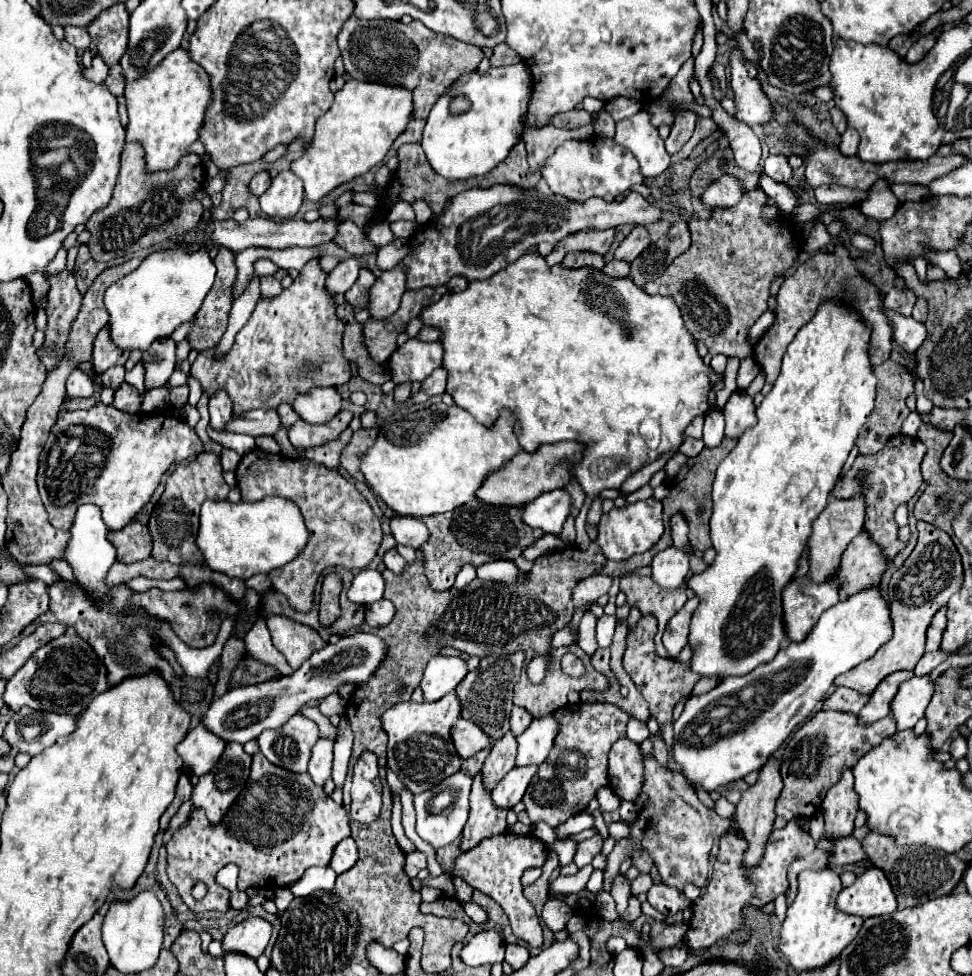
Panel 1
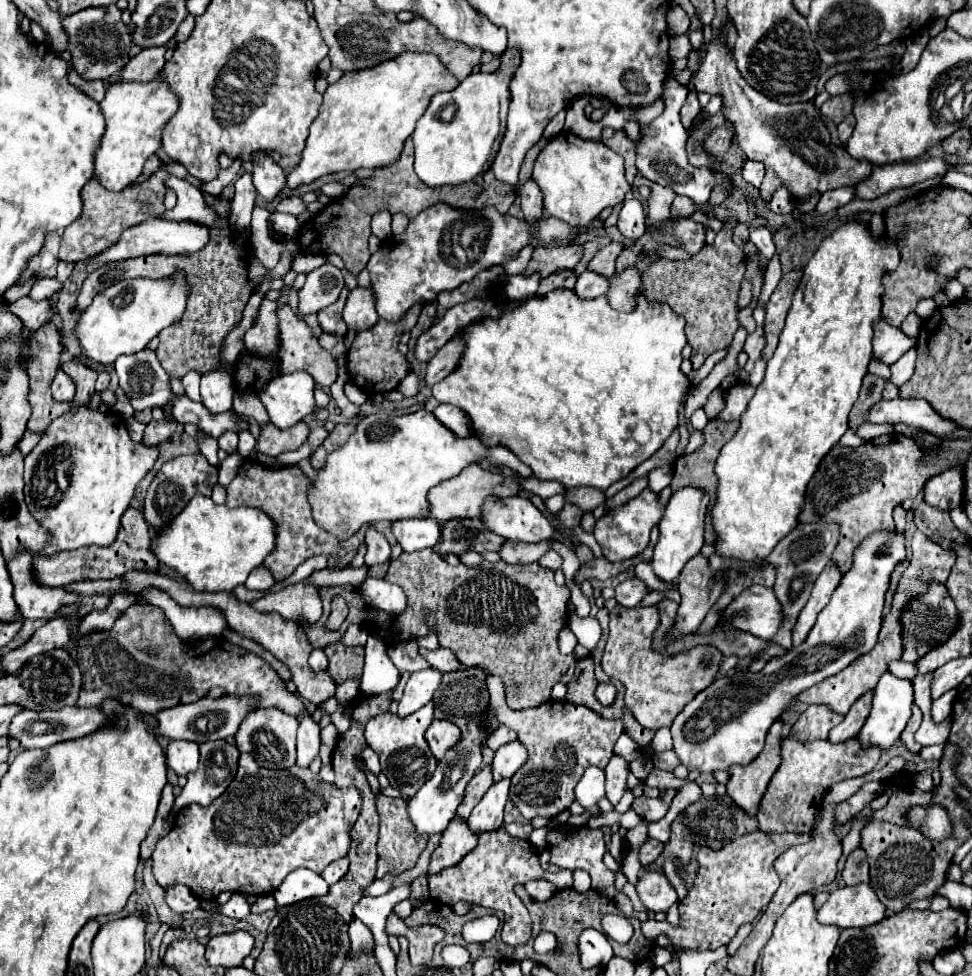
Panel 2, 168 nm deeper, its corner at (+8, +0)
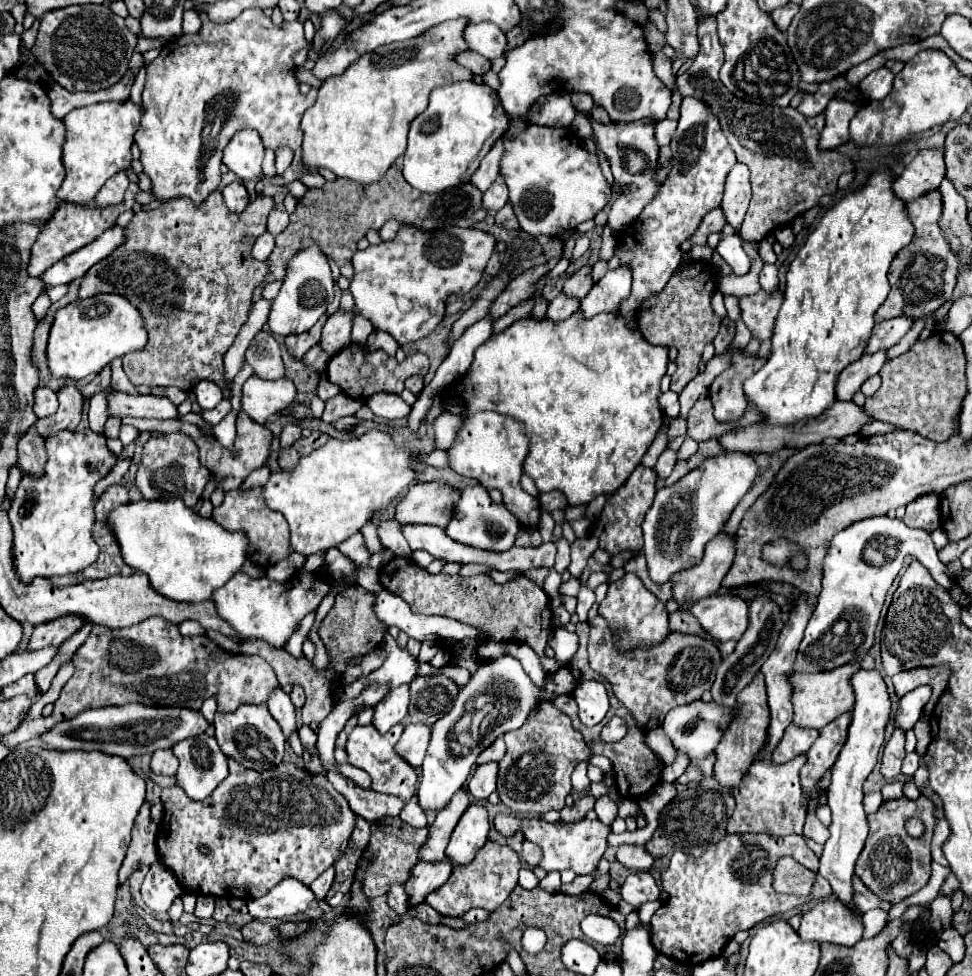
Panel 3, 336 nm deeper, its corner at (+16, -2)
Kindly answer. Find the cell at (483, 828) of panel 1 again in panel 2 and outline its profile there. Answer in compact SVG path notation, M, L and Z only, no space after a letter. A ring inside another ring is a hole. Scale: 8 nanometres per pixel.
M454 817L448 829L442 833L438 849L432 853L432 863L428 873L438 873L444 867L452 867L464 859L468 851L472 851L478 843L478 833L468 829L468 821Z

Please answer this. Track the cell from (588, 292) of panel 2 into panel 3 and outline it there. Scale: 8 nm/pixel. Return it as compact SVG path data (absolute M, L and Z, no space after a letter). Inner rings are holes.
M558 295L550 305L548 305L548 311L546 311L546 319L548 321L564 321L568 319L576 309L578 309L578 301L576 299L570 299L570 297L564 297L564 295Z

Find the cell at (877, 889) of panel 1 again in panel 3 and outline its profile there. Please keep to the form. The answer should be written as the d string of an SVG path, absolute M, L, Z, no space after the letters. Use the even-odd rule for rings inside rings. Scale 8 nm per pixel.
M824 899L808 913L804 913L798 935L804 941L832 943L852 947L862 939L864 923L844 907L838 899Z

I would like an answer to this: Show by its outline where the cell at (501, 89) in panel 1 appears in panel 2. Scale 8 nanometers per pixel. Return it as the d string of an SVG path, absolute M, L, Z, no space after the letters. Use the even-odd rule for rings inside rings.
M506 49L506 53L502 55L502 65L494 73L472 73L456 89L432 97L428 109L418 119L416 129L412 133L414 155L416 155L414 169L416 175L428 187L466 183L482 173L484 165L488 163L492 145L500 133L501 121L507 121L510 77L516 73L518 65L520 65L520 53L516 49ZM472 163L484 163L484 165L472 167ZM462 169L478 169L478 171L472 173Z

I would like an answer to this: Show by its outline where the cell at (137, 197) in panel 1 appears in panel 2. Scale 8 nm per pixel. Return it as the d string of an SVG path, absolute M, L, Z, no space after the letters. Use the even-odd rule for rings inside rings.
M160 167L154 175L150 175L146 181L138 185L130 185L122 191L110 191L102 189L100 181L90 179L84 189L82 189L82 199L84 199L84 211L82 215L64 229L62 235L62 245L60 245L60 259L64 261L86 261L96 255L100 255L104 249L116 245L120 239L120 233L124 229L130 229L132 225L138 225L140 221L146 219L158 219L164 215L164 193L166 185L164 181L170 177L168 169Z

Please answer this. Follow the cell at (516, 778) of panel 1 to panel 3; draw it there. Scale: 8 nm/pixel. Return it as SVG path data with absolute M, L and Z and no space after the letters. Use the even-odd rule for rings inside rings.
M470 805L460 817L446 847L446 857L452 863L452 867L468 865L470 859L474 859L478 849L488 839L488 829L490 821L486 809L480 805Z

